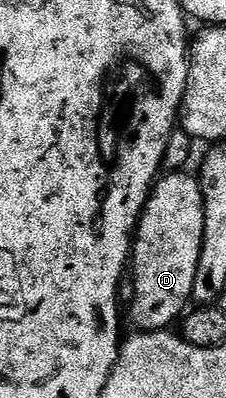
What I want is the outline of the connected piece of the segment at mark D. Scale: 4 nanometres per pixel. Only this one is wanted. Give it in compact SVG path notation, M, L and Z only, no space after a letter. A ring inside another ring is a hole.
M183 170L172 171L167 174L171 176L164 175L152 187L133 233L129 272L134 279L135 292L129 313L136 324L134 327L144 332L170 329L171 323L175 319L176 323L184 315L191 300L193 277L197 275L205 230L205 214L199 181L194 175L186 176L185 173Z

